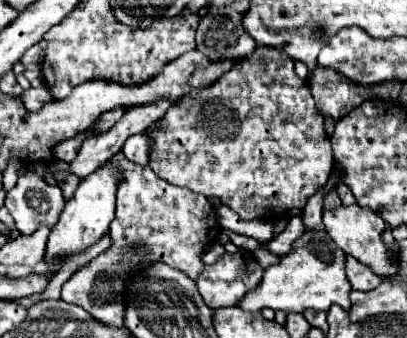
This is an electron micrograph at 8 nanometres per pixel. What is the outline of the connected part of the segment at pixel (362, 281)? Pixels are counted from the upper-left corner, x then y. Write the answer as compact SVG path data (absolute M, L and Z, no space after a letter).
M352 256L346 258L346 276L354 290L372 290L382 282L380 276L376 276L368 266L360 264L358 260L352 260Z

